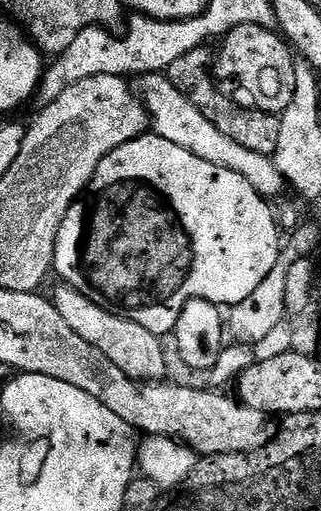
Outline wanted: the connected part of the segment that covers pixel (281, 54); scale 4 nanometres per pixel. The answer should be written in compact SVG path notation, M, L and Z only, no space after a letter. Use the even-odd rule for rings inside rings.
M237 26L222 37L213 60L213 75L223 93L243 108L282 114L293 102L297 86L296 57L278 31L261 26Z

